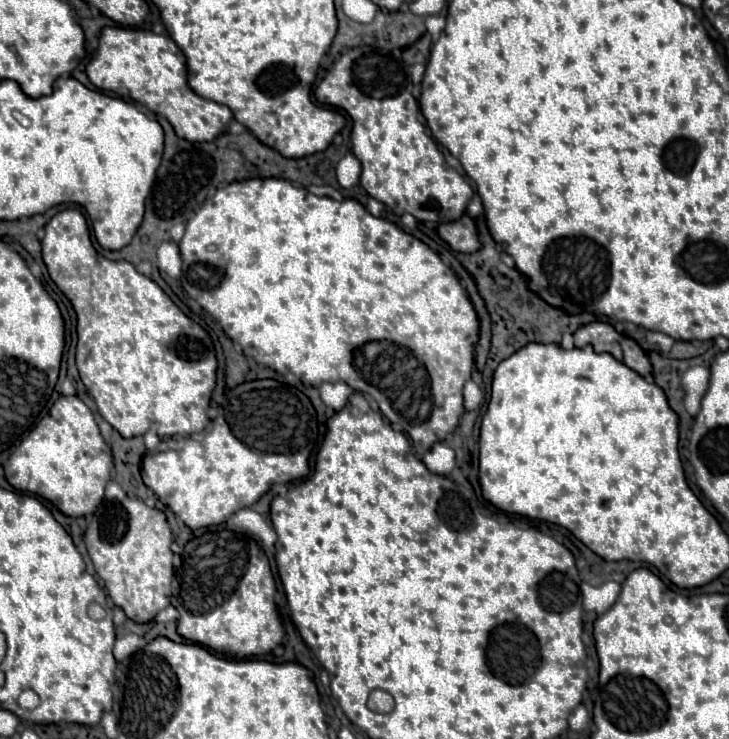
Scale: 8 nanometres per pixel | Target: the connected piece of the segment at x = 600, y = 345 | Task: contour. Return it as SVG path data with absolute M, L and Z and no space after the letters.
M592 322L586 326L580 326L574 332L574 342L576 348L582 348L586 344L594 346L596 352L610 352L614 358L622 360L622 348L620 348L620 338L622 334L618 334L610 324L606 322Z

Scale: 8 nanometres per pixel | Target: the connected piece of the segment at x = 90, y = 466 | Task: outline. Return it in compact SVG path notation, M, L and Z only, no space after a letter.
M60 396L50 414L10 454L6 480L20 492L50 500L66 516L78 518L96 510L112 472L112 450L104 442L92 410L78 396Z

